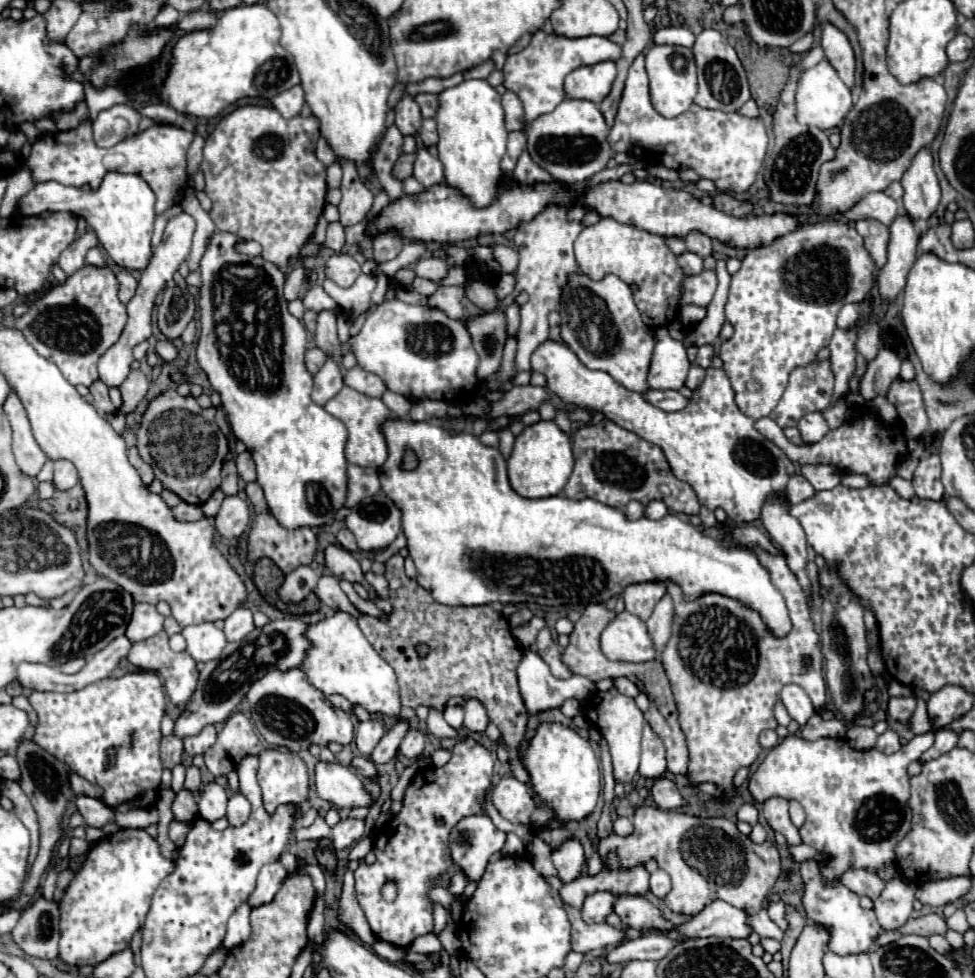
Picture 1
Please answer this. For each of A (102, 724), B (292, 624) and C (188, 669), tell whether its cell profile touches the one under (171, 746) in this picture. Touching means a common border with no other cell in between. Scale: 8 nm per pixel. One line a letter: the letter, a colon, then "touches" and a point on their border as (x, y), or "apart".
A: touches (159, 753)
B: touches (177, 736)
C: apart

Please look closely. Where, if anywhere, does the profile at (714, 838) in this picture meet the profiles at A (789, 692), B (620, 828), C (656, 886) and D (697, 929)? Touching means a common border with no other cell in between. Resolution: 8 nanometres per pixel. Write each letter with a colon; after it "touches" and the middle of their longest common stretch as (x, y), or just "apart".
A: apart
B: touches (629, 834)
C: touches (670, 880)
D: touches (726, 902)

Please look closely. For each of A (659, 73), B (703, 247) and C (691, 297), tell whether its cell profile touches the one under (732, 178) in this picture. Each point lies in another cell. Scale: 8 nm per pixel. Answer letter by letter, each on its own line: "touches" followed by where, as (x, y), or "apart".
A: touches (650, 99)
B: apart
C: apart

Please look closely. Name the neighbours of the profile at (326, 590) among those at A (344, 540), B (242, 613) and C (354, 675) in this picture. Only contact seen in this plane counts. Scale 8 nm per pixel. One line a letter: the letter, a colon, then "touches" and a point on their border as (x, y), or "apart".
A: apart
B: apart
C: touches (346, 612)

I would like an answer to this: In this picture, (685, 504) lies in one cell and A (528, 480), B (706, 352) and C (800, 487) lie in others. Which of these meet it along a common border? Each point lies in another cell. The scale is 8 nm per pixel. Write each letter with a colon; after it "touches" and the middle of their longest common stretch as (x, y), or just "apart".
A: touches (572, 467)
B: apart
C: apart

